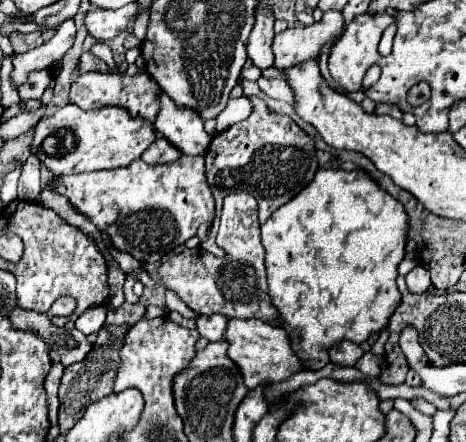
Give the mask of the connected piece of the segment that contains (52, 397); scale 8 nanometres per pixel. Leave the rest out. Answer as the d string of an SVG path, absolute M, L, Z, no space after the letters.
M53 362L51 370L49 370L47 378L45 378L45 392L47 392L47 402L49 402L49 422L51 422L51 426L57 424L57 408L59 408L57 388L59 388L63 370L65 370L65 366L61 362Z

